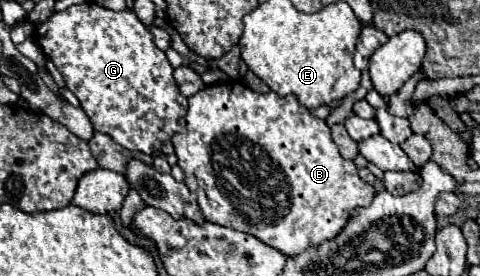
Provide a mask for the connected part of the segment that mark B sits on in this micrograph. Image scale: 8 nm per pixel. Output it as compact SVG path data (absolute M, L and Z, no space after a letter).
M227 81L227 83L213 83L213 85L207 85L205 89L201 89L199 93L195 93L191 99L189 99L189 109L187 109L187 115L179 119L179 125L183 125L183 131L175 133L171 137L171 143L175 147L175 155L179 157L179 167L183 169L185 173L185 185L191 189L191 193L197 195L197 205L203 213L203 217L215 225L223 225L223 227L231 227L231 229L237 229L237 231L243 231L247 235L253 235L257 237L259 241L263 241L265 245L271 245L275 249L279 249L283 255L287 257L295 257L303 251L307 251L309 247L319 247L323 241L331 241L335 235L339 235L343 231L343 225L347 225L349 217L351 217L351 211L355 207L367 207L373 197L375 197L375 189L373 185L367 185L365 181L359 179L357 175L357 167L353 161L347 161L341 157L337 145L333 143L331 139L331 131L327 127L325 121L317 119L317 117L311 117L309 109L303 107L299 103L299 99L295 95L287 95L287 97L281 97L277 95L275 91L269 91L269 93L255 93L251 91L245 83L239 83L239 81Z

